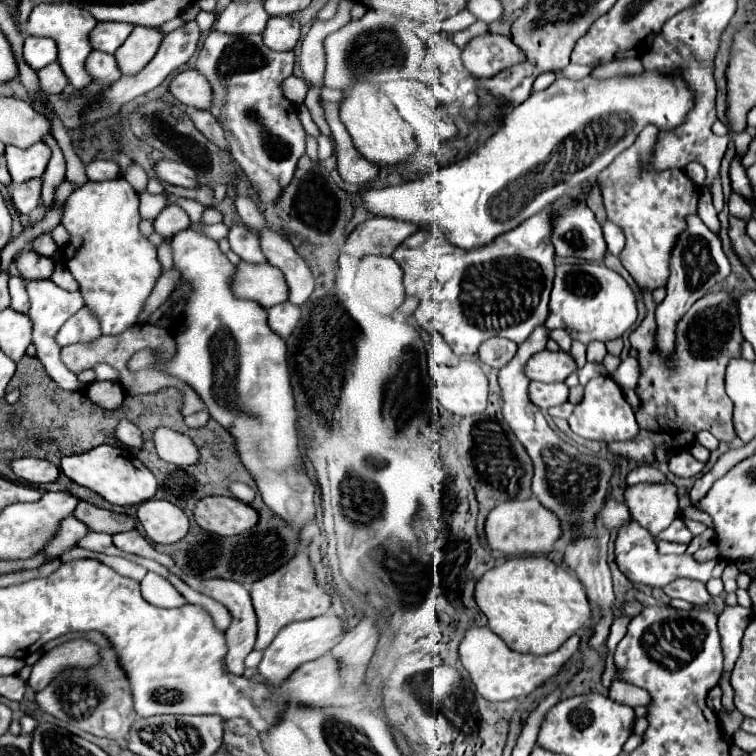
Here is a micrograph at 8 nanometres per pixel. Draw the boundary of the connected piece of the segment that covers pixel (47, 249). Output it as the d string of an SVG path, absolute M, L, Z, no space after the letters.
M40 235L38 239L34 239L32 243L32 251L36 251L42 257L52 257L58 251L58 245L52 241L50 235Z

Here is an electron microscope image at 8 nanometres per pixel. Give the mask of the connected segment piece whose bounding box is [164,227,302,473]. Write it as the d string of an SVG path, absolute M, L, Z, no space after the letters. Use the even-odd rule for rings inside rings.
M188 227L172 237L174 249L174 267L182 273L180 285L190 283L192 293L188 295L188 305L180 319L184 319L184 333L176 335L176 357L166 361L164 371L186 381L206 403L206 409L212 419L216 419L224 429L244 429L230 431L236 439L236 449L240 453L242 463L260 471L270 467L272 471L284 471L294 463L302 463L302 455L298 451L298 431L296 431L296 409L290 387L288 363L286 363L286 343L280 335L272 333L266 323L266 309L256 305L254 301L236 299L230 291L230 279L236 267L226 259L226 255L218 249L218 243L204 233Z

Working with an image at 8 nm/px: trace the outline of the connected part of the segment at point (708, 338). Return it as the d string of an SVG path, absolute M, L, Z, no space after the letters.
M642 291L647 307L646 319L630 333L630 343L638 349L640 363L640 381L636 387L636 395L640 397L640 409L636 413L640 429L646 437L654 435L656 439L648 439L648 443L638 445L608 445L608 451L636 461L636 463L654 463L654 449L662 443L670 451L686 449L694 443L696 433L706 429L718 441L732 441L736 437L732 427L732 401L724 391L724 371L732 357L740 357L742 333L738 325L738 309L734 299L728 293L708 293L698 299L688 313L676 325L676 345L670 357L662 355L654 343L656 321L654 321L654 299L652 292Z

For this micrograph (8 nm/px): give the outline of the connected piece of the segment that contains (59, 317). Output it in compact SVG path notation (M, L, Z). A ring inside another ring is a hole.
M48 279L48 281L26 281L26 287L28 287L30 303L32 303L28 315L30 315L32 323L34 323L32 343L34 343L36 349L38 349L38 355L36 355L36 357L42 361L46 373L58 383L60 389L66 389L66 391L82 391L86 385L80 383L78 377L76 377L74 373L70 373L70 371L66 369L66 365L60 361L60 345L58 345L56 339L54 339L56 333L60 331L60 327L62 327L80 307L84 307L84 299L80 297L80 291L74 291L74 293L64 291L64 289L60 289L54 281L50 281L50 279Z

